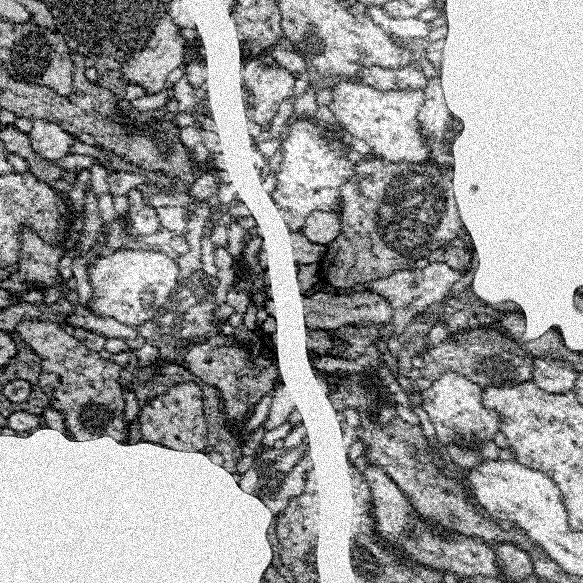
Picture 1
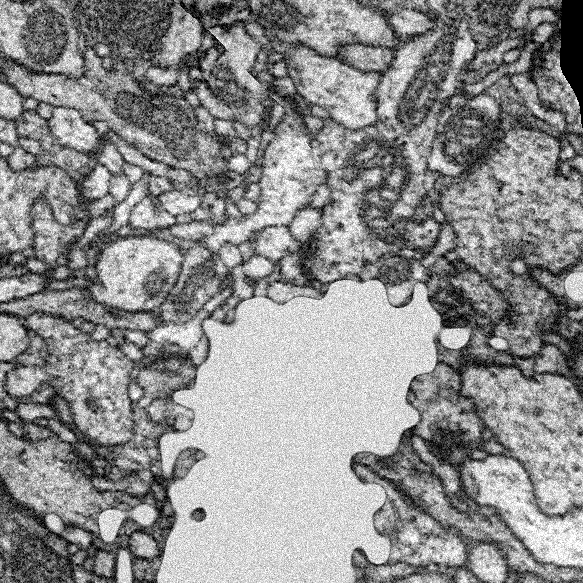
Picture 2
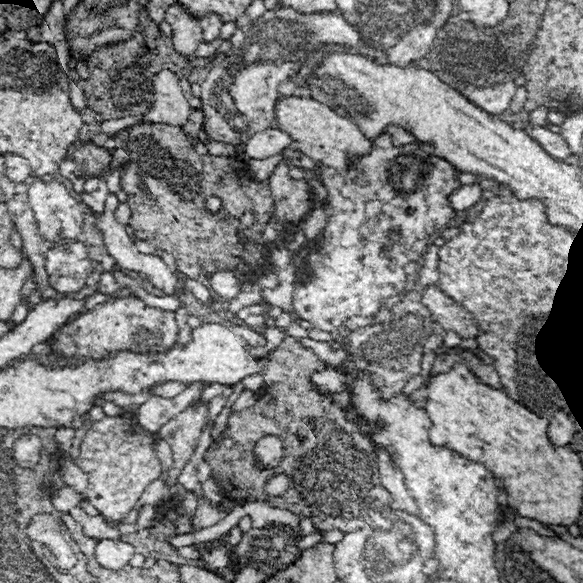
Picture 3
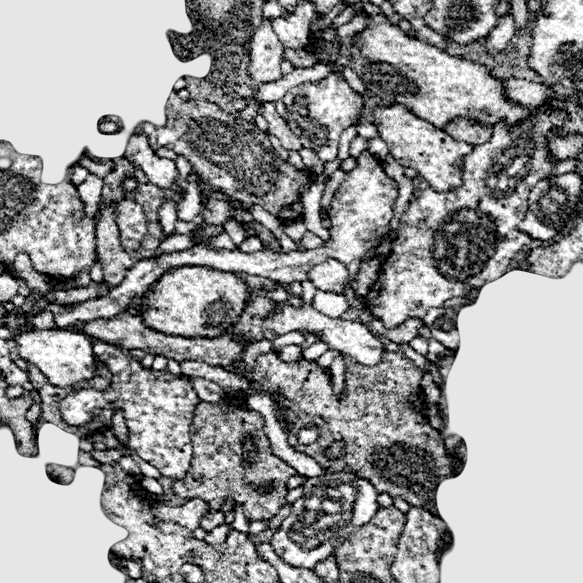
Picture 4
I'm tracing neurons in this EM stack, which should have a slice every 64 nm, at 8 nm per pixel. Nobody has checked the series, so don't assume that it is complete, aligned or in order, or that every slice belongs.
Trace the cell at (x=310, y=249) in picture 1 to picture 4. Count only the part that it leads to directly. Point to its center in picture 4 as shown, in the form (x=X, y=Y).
(x=330, y=277)

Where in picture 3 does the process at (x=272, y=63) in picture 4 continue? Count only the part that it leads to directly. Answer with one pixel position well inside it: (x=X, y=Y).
(x=186, y=34)

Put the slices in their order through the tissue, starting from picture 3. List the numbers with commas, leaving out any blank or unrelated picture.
3, 4, 2, 1

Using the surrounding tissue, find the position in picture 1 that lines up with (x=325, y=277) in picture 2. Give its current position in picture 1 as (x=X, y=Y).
(x=341, y=286)

